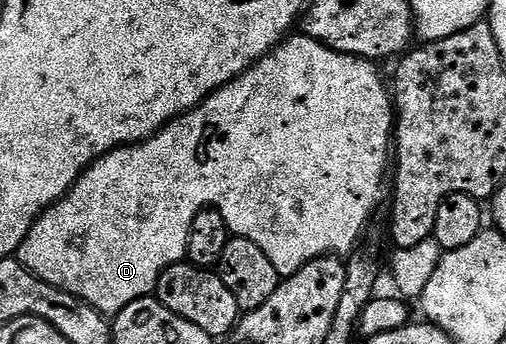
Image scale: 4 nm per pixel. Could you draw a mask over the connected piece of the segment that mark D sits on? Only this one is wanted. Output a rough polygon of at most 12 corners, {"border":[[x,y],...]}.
{"border":[[295,35],[84,168],[17,259],[114,318],[217,209],[354,252],[393,96]]}

